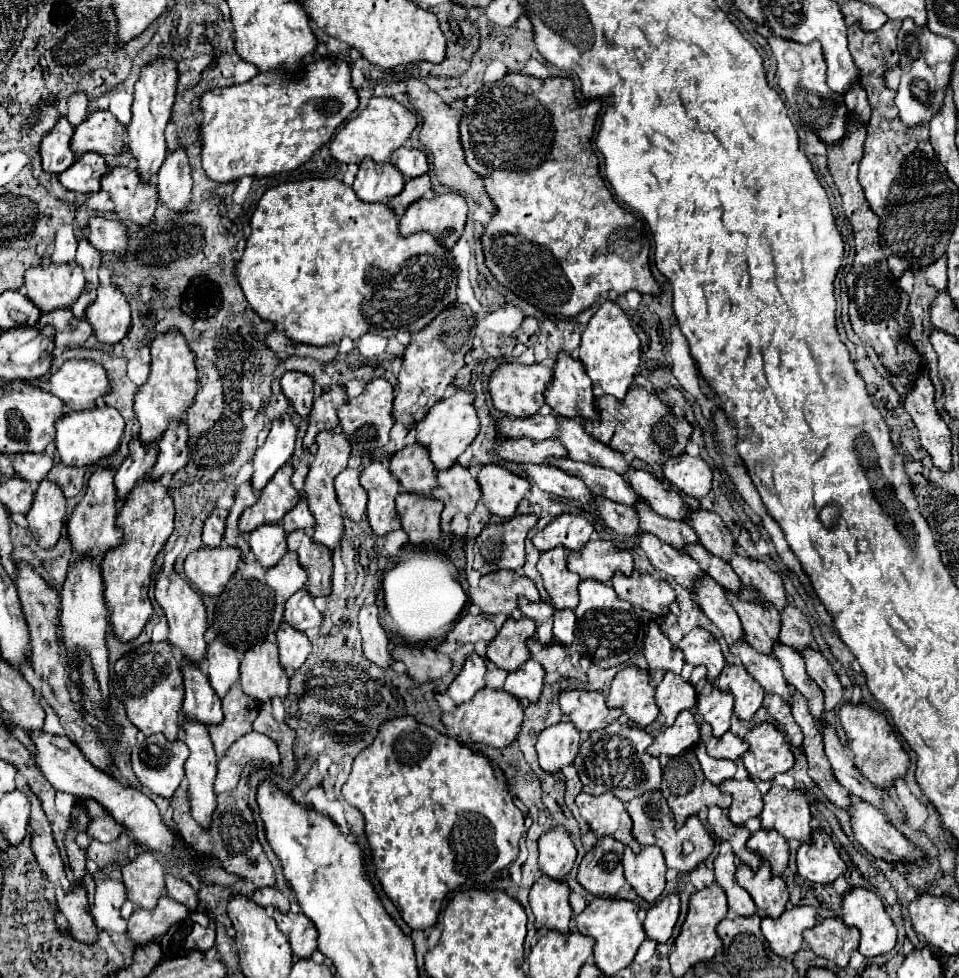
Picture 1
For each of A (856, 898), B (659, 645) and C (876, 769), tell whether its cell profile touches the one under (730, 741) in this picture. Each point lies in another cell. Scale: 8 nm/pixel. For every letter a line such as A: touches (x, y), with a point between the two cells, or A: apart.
A: apart
B: apart
C: apart

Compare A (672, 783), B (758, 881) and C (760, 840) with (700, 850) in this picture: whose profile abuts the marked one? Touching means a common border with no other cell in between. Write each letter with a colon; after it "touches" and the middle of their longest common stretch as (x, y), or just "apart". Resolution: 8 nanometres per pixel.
A: touches (673, 814)
B: apart
C: apart

